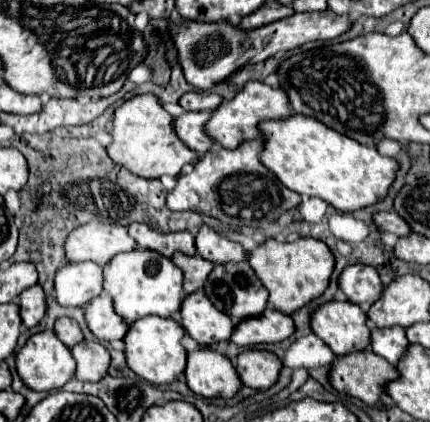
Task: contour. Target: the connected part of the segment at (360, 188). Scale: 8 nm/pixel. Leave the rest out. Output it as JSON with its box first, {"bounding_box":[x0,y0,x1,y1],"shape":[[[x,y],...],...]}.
{"bounding_box":[260,114,400,212],"shape":[[[300,114],[278,122],[262,122],[260,130],[266,136],[262,164],[274,172],[286,188],[302,196],[318,196],[338,212],[354,212],[384,200],[400,168],[394,158],[378,154],[376,148],[362,146],[322,126],[322,122],[302,118]]]}

